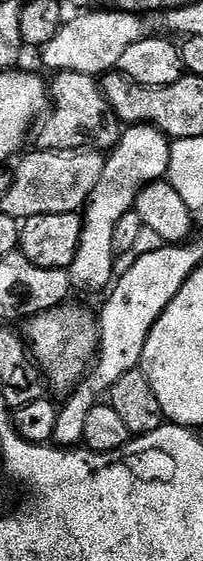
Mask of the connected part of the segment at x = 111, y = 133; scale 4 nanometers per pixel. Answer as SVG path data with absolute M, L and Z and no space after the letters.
M59 72L50 82L50 109L34 134L36 150L98 150L110 152L122 133L120 117L110 108L101 83L82 72Z

